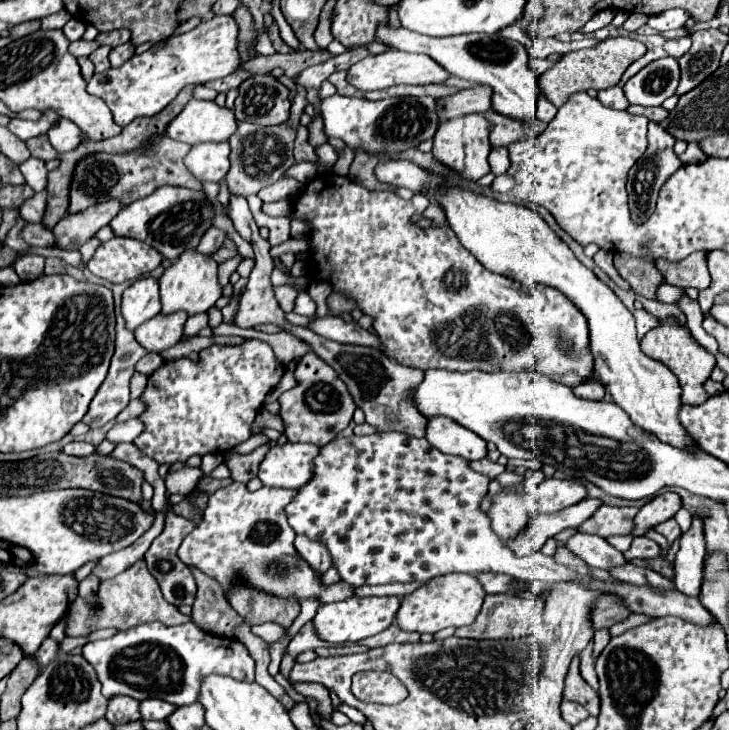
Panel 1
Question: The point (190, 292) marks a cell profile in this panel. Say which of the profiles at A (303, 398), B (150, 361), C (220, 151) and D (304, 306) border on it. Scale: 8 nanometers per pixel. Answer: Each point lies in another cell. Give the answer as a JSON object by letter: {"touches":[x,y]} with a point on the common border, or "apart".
{"A":"apart","B":"apart","C":"apart","D":"apart"}

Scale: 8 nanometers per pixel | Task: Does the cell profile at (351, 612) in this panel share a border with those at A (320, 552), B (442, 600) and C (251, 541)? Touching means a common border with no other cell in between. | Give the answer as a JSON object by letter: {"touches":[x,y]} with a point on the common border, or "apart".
{"A":"apart","B":{"touches":[396,610]},"C":{"touches":[338,600]}}

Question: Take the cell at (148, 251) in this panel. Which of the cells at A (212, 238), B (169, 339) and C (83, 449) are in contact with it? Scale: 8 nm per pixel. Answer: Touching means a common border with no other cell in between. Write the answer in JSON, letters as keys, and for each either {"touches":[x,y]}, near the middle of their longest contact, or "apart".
{"A":"apart","B":"apart","C":"apart"}

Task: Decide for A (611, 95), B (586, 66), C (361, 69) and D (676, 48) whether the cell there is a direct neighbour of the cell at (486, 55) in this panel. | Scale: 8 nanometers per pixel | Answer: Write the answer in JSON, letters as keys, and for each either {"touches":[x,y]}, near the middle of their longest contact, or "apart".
{"A":"apart","B":{"touches":[538,87]},"C":{"touches":[423,54]},"D":"apart"}

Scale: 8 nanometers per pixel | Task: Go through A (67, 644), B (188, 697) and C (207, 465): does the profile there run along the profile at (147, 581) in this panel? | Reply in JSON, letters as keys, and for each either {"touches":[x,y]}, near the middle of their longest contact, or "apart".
{"A":{"touches":[77,636]},"B":{"touches":[155,621]},"C":"apart"}

